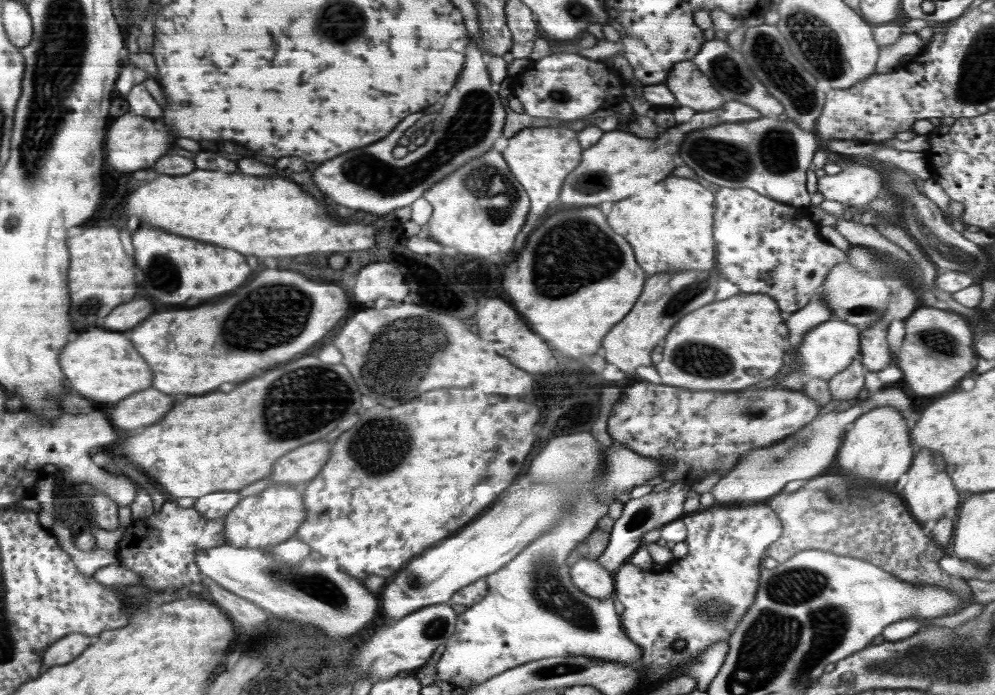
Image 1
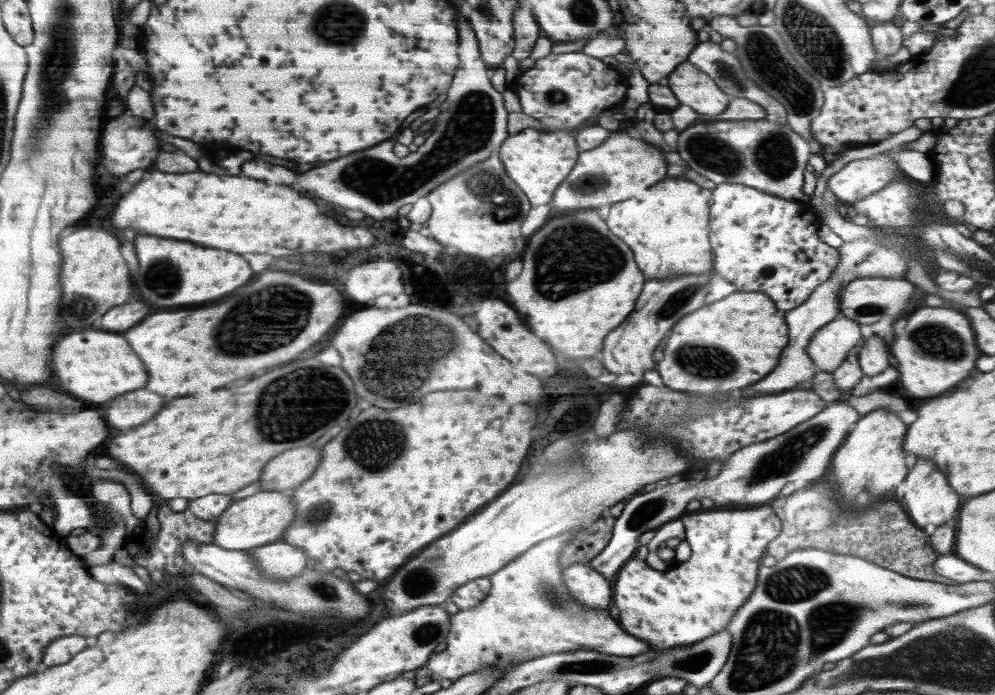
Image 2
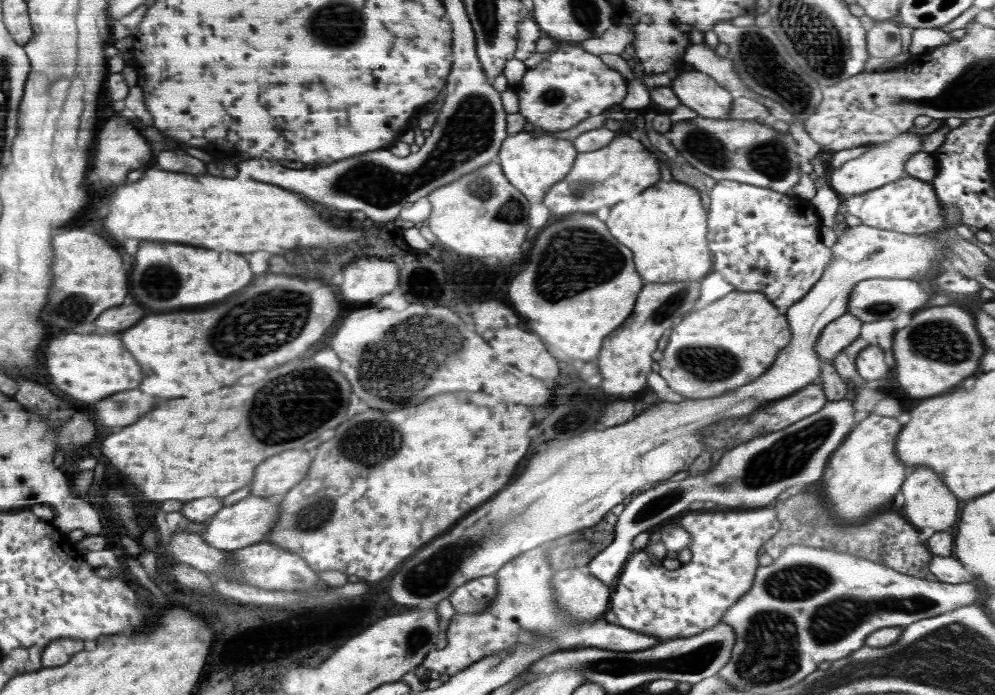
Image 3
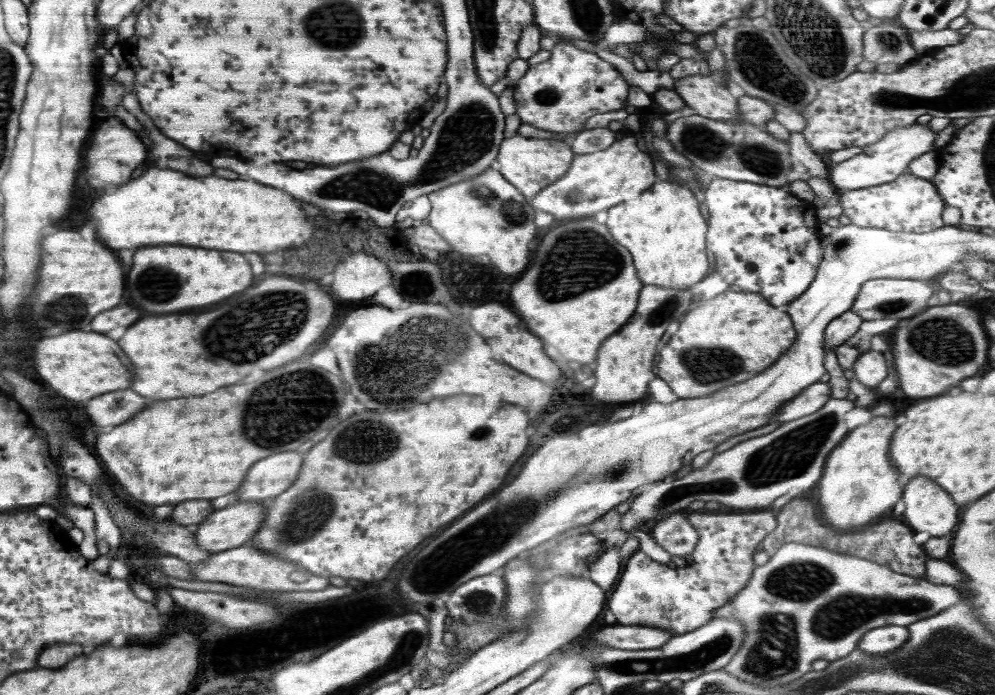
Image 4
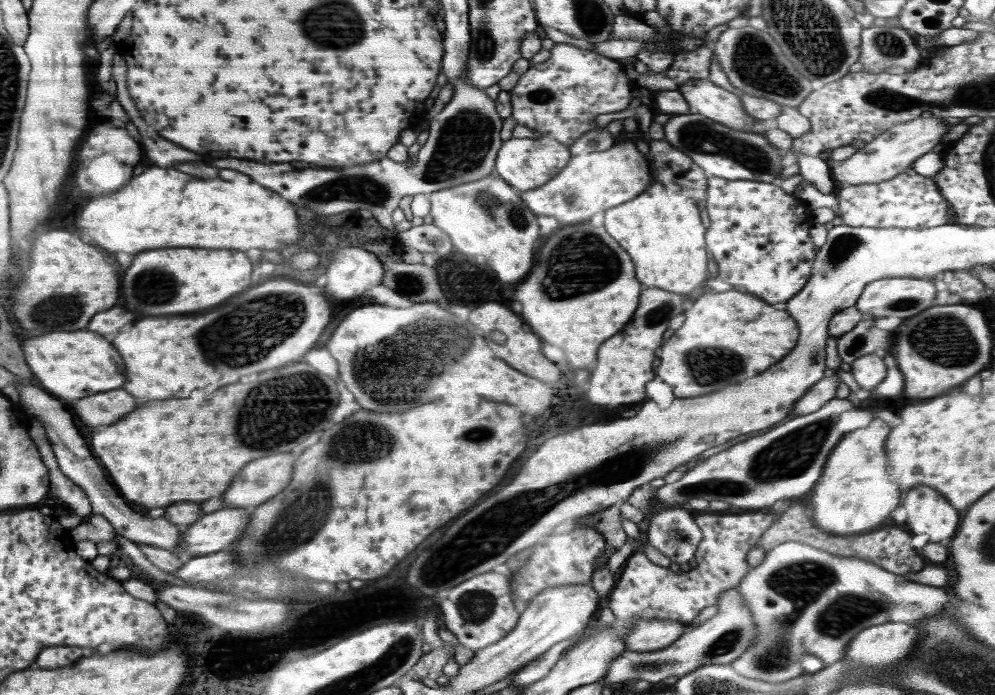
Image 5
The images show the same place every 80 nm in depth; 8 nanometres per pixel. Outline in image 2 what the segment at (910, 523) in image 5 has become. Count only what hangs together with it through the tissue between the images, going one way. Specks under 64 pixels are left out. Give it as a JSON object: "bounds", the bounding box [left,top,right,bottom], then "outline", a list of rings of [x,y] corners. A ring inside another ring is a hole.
{"bounds":[904,460,960,526],"outline":[[[918,460],[916,466],[909,469],[906,475],[906,482],[904,482],[904,508],[908,512],[909,517],[912,518],[912,522],[916,522],[916,526],[926,526],[927,524],[935,524],[936,526],[943,525],[950,519],[956,516],[958,512],[958,504],[960,504],[960,498],[958,494],[950,488],[946,476],[936,476],[936,480],[930,480],[932,476],[932,470],[934,470],[934,462],[930,460]]]}

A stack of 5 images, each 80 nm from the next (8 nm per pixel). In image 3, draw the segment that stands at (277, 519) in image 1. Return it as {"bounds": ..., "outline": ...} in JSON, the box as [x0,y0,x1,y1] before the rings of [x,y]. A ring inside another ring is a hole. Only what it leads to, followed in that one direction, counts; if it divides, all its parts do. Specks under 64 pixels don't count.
{"bounds":[202,495,281,551],"outline":[[[248,495],[230,506],[223,506],[214,516],[206,521],[207,529],[202,534],[204,542],[216,550],[236,551],[249,545],[256,545],[267,538],[277,523],[281,511],[280,503],[274,504],[272,498]]]}

